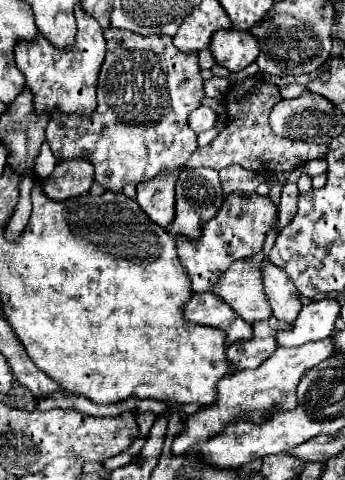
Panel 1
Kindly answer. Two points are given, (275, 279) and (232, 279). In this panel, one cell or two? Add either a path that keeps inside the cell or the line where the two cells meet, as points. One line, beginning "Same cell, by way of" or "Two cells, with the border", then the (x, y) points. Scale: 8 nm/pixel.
Two cells, with the border (259, 259), (259, 270), (261, 273), (263, 290), (266, 299), (268, 300), (270, 307), (272, 308), (273, 314)

